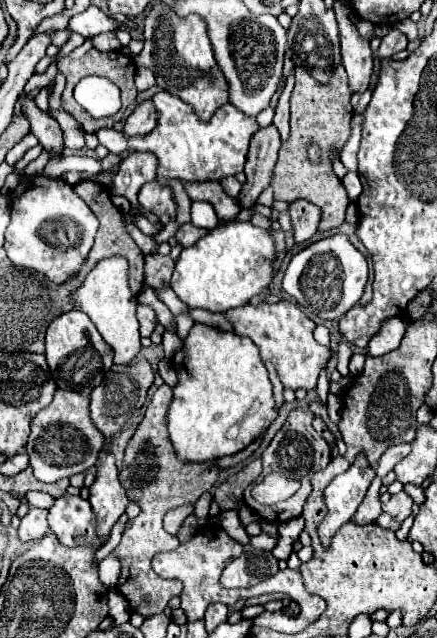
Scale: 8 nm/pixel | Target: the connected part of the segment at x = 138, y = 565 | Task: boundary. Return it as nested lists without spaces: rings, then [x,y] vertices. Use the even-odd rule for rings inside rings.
[[[163,384],[153,394],[145,418],[137,426],[133,438],[129,440],[125,448],[123,468],[119,472],[119,480],[127,492],[127,498],[135,502],[141,512],[135,516],[127,530],[123,532],[121,544],[117,546],[117,554],[121,558],[121,576],[117,582],[117,590],[127,598],[129,608],[133,612],[143,614],[145,618],[159,614],[165,610],[171,596],[181,594],[181,582],[179,580],[165,580],[157,576],[151,568],[151,558],[157,552],[175,550],[179,546],[177,536],[171,536],[163,530],[163,516],[167,510],[177,508],[187,502],[195,502],[203,492],[207,492],[219,478],[221,468],[217,466],[217,460],[207,462],[187,462],[181,460],[169,440],[167,432],[167,410],[171,404],[173,388]]]

